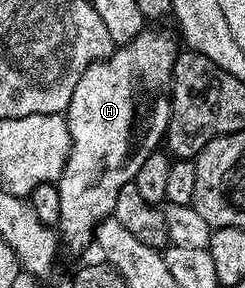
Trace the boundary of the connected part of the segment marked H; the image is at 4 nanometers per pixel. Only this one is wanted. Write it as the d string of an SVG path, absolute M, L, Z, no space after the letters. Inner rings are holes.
M143 30L132 42L115 47L113 54L107 60L97 60L95 64L88 66L88 70L84 70L80 82L76 82L76 90L72 90L72 102L67 106L64 113L66 125L70 131L70 156L66 160L62 177L56 182L58 193L60 194L60 218L58 219L56 228L60 233L61 243L65 247L67 244L74 252L80 251L86 243L91 243L94 240L94 229L98 227L101 220L113 217L117 194L120 192L120 188L125 183L133 181L134 175L140 170L140 166L144 166L144 162L153 152L159 151L161 144L158 143L161 142L162 136L164 140L164 137L167 135L170 127L170 97L174 87L174 64L178 60L180 51L179 41L175 40L166 32Z

